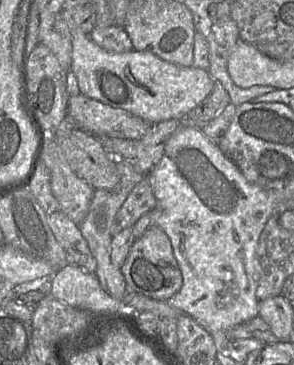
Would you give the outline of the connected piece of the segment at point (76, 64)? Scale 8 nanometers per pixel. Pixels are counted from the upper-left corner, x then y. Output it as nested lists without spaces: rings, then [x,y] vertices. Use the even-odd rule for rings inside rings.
[[[71,29],[72,62],[67,74],[69,94],[81,93],[110,107],[125,110],[150,124],[171,119],[185,120],[212,92],[215,80],[209,71],[165,61],[151,52],[132,50],[115,53],[95,44],[80,29]]]

